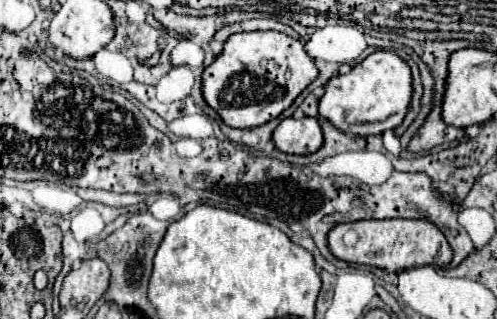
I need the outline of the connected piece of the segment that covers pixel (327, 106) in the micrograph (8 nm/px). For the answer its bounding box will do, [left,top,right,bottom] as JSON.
[318,52,412,136]

